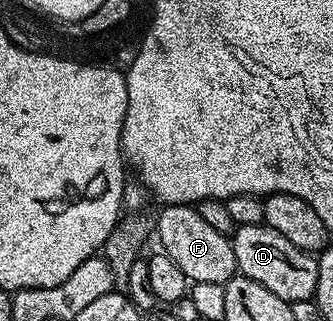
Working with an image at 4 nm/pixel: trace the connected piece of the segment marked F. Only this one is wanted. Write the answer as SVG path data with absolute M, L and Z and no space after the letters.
M167 205L159 208L158 241L161 252L167 253L184 271L187 282L220 283L225 285L238 273L238 264L231 238L216 231L209 223L200 219L194 205Z

